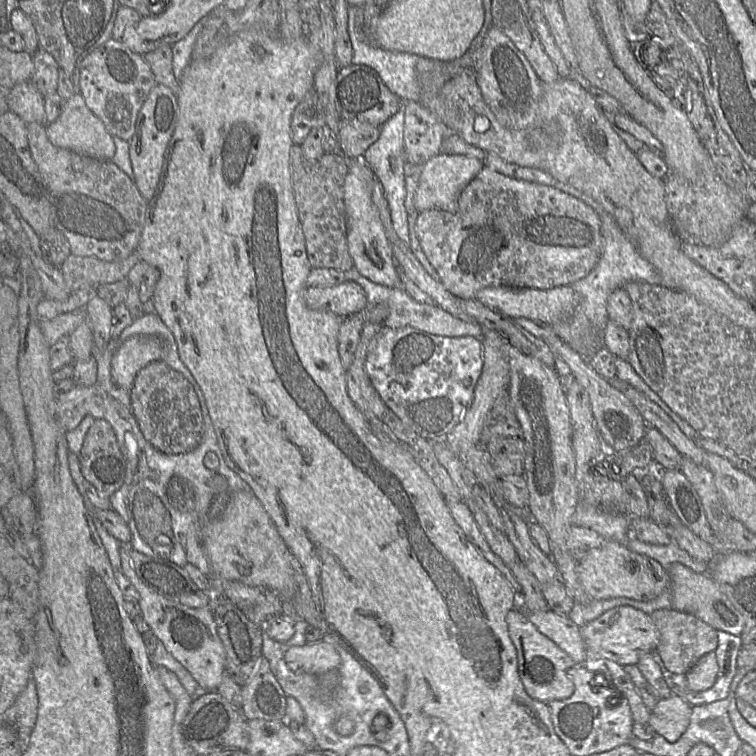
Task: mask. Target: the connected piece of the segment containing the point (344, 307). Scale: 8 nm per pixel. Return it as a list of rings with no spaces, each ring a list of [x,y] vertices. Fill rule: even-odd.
[[[353,281],[329,287],[307,287],[303,297],[309,309],[331,311],[341,317],[362,312],[367,307],[363,288]]]

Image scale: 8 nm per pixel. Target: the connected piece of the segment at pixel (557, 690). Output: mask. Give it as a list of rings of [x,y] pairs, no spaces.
[[[511,609],[507,613],[506,622],[510,639],[517,650],[518,671],[526,693],[532,699],[544,703],[569,698],[575,686],[566,671],[577,666],[574,660],[552,640],[541,634],[520,609]]]

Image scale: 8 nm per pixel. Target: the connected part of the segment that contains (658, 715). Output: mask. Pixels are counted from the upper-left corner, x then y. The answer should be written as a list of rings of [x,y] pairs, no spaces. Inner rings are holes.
[[[676,694],[660,699],[648,721],[654,732],[670,743],[677,741],[690,724],[692,706]]]

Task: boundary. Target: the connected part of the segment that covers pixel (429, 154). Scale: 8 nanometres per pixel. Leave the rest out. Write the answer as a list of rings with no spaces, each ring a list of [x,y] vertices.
[[[404,100],[404,150],[406,162],[416,166],[424,166],[428,160],[440,153],[443,140],[454,131],[448,130],[447,126],[428,108],[419,101]]]

